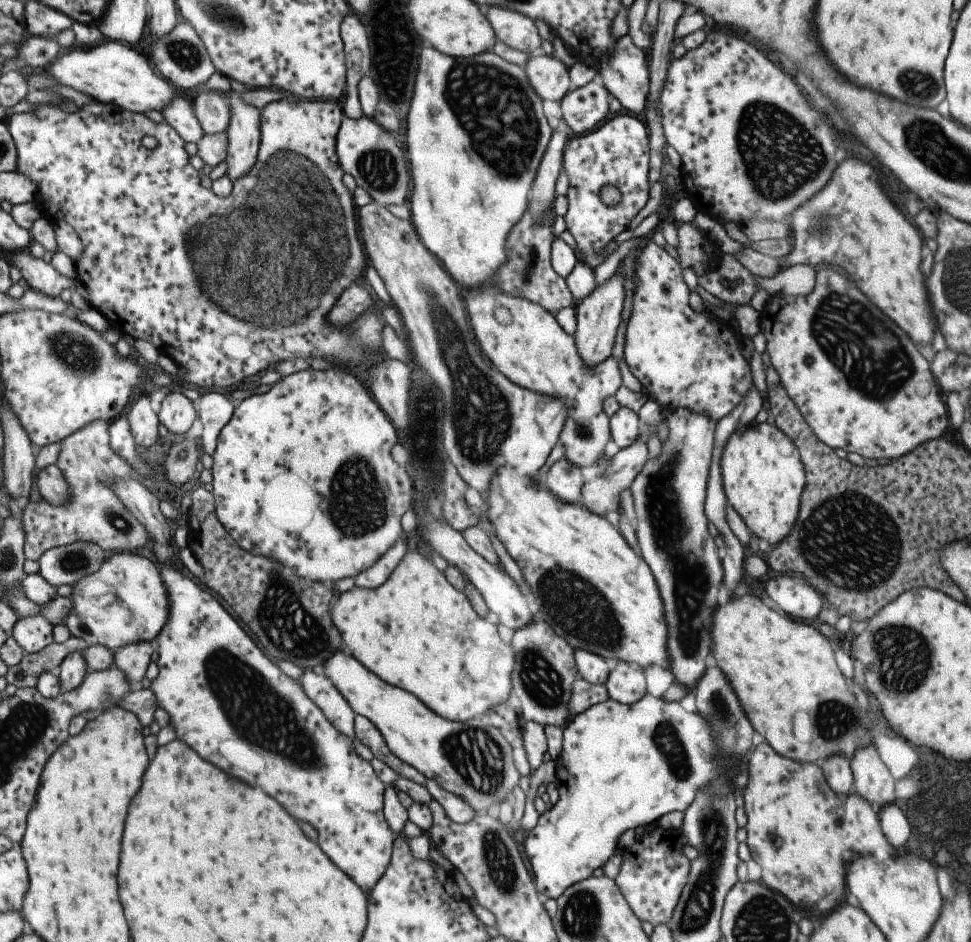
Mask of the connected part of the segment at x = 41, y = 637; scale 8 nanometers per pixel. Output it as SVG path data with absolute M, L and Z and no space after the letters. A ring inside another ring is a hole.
M41 613L21 617L10 636L24 653L37 653L53 643L53 625Z

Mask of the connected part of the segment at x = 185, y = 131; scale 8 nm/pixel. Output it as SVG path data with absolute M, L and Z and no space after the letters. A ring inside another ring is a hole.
M177 96L176 100L160 113L164 123L170 125L185 143L196 144L204 136L193 115L192 104L187 102L186 98Z

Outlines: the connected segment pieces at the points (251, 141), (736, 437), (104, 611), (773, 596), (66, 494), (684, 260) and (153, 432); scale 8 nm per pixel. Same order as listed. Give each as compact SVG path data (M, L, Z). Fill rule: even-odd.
M229 92L226 99L230 116L226 130L225 175L233 182L245 175L255 163L260 138L260 112L255 106L245 104L236 92Z
M765 422L733 432L721 448L719 472L726 502L741 517L750 534L765 540L769 546L785 540L795 524L805 484L798 450L789 437Z
M113 553L93 574L72 586L72 608L65 626L70 635L85 645L102 645L117 650L137 643L154 641L169 617L168 595L151 560L132 553Z
M780 574L768 580L763 590L771 602L796 621L815 618L823 608L819 592L805 584L805 579L801 580L799 575Z
M55 465L41 468L35 476L35 484L39 495L50 506L68 504L72 498L66 480Z
M693 223L678 224L676 227L678 246L675 249L679 256L679 266L681 269L692 266L697 276L705 273L705 260L701 260L703 248L697 242L702 232Z
M145 391L125 408L123 416L137 447L146 450L157 440L158 417L151 410Z

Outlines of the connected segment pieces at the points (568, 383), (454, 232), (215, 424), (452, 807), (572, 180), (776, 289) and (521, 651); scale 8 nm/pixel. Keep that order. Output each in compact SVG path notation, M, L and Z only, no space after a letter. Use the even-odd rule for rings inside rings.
M491 290L467 292L464 308L478 348L498 372L501 372L511 383L519 384L520 388L562 401L566 412L564 426L557 440L563 446L561 458L577 468L597 465L604 456L604 448L610 438L610 418L603 413L602 405L608 397L614 396L621 386L619 363L611 356L595 367L585 365L578 354L574 339L563 332L557 320L539 304L517 296L513 298L509 294L491 292ZM495 312L501 312L501 318L505 322L499 322L495 318Z
M423 42L423 48L419 50L419 66L413 82L413 96L409 104L409 112L405 118L405 146L407 146L407 158L409 158L409 170L411 170L411 196L409 196L409 212L411 212L411 222L415 226L417 236L421 238L421 243L431 254L439 258L443 268L449 272L449 276L467 290L475 290L477 286L483 286L491 282L493 272L499 270L507 262L507 252L505 252L505 238L514 228L528 208L528 195L532 188L537 168L541 163L552 131L550 130L546 118L543 115L542 100L529 86L524 69L512 63L507 63L494 53L474 55L468 58L452 58L434 50Z
M209 392L199 397L199 410L196 412L196 416L203 427L201 436L199 436L199 444L201 444L204 454L212 455L221 428L231 419L234 404L227 396L215 392Z
M426 779L425 788L430 795L430 799L437 802L437 805L444 810L448 821L456 824L466 824L475 815L474 811L467 806L467 802L456 795L442 790L440 785L437 785L434 781Z
M626 112L621 115L609 116L606 120L604 120L598 128L587 132L587 134L583 133L577 136L571 136L565 146L565 149L562 153L562 172L567 176L567 180L569 182L569 188L567 188L567 194L565 197L567 198L567 213L564 215L565 227L569 234L573 237L573 240L578 246L580 250L581 257L577 259L580 263L584 263L588 265L592 269L599 263L601 263L606 256L598 256L597 253L600 250L603 250L609 242L613 241L615 236L620 234L623 230L627 229L628 223L636 216L636 213L640 211L646 204L648 200L648 191L649 191L649 182L648 182L648 167L649 167L649 152L648 152L648 136L647 132L645 132L645 126L643 126L643 122L640 122L637 117L628 116ZM603 186L611 186L617 188L619 190L619 194L621 194L621 202L617 202L617 204L612 206L607 206L607 204L603 204L600 198L600 191Z
M797 264L781 270L773 278L754 275L754 282L765 288L768 294L780 293L789 296L805 296L815 284L816 272L810 265Z
M534 614L534 620L528 626L515 630L511 636L510 646L515 656L510 679L511 692L519 700L521 716L526 722L535 722L541 727L555 726L562 729L573 718L568 705L572 685L578 674L572 649L537 614Z

